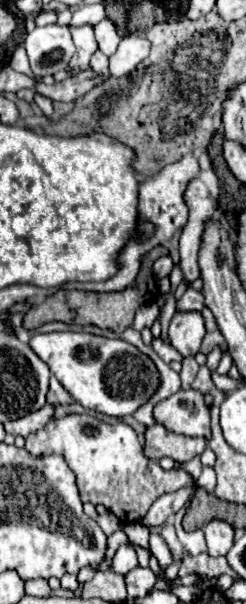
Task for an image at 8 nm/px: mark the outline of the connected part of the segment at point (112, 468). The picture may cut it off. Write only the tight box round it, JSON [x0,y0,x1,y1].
[26,413,194,525]

